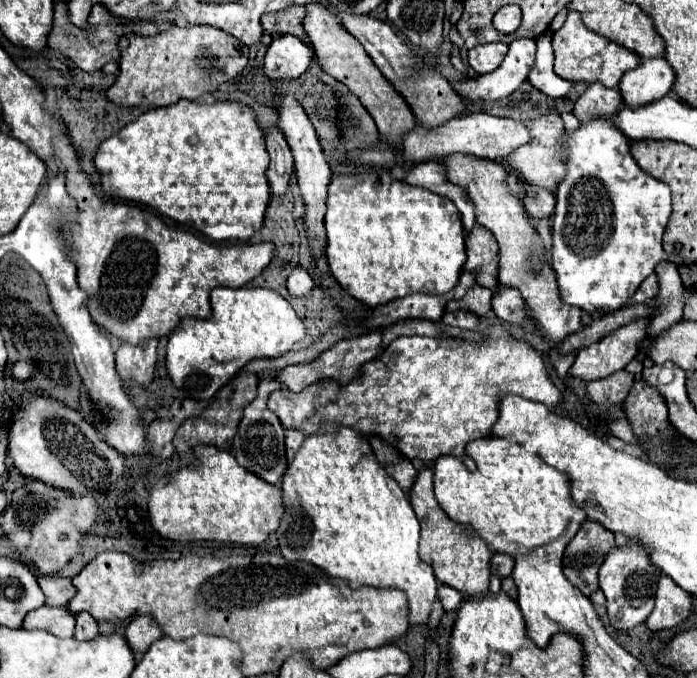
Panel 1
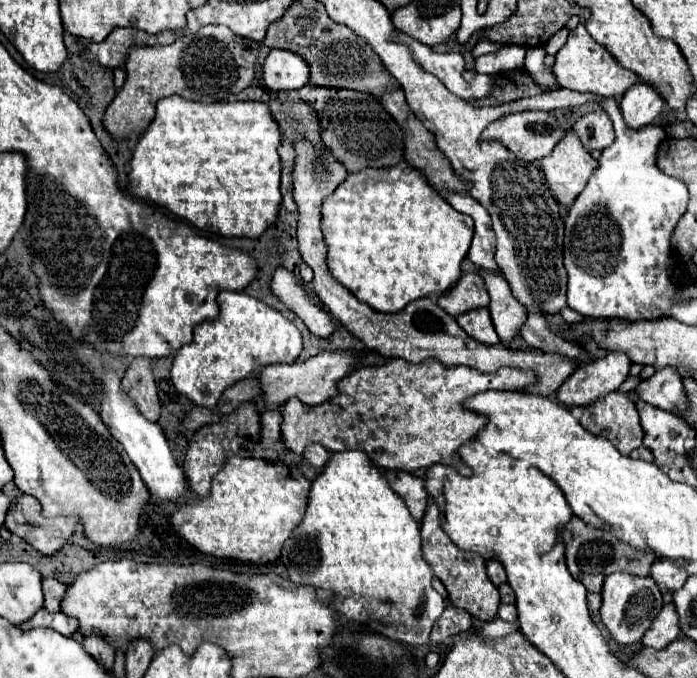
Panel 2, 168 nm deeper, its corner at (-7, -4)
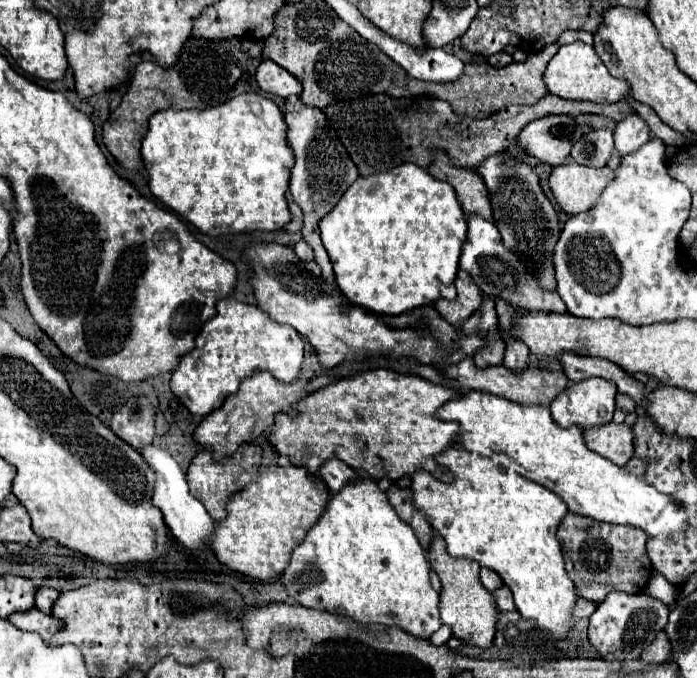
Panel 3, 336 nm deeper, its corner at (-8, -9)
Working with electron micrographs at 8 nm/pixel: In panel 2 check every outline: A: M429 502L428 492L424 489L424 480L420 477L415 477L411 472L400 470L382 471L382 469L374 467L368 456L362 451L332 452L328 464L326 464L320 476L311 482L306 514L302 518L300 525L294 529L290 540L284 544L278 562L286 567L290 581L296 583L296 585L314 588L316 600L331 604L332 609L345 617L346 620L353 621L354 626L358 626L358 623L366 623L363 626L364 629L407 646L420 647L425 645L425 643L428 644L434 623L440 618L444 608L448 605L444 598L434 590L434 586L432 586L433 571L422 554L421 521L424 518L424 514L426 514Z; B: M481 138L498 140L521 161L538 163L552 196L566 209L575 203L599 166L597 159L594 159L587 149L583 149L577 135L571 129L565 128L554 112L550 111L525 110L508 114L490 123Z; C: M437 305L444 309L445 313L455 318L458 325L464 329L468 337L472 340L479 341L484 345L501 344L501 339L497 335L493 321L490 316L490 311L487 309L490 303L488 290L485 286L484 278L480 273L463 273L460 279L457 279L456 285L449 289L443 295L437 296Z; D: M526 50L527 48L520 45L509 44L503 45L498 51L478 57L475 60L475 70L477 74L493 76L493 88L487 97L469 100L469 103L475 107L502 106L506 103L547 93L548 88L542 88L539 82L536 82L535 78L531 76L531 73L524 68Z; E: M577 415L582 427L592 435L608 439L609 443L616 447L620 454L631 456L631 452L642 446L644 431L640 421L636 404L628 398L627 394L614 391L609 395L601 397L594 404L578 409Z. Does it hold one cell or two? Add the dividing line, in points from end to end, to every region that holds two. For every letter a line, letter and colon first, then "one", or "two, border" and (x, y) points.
A: two, border (383, 471), (389, 487), (403, 501), (408, 511), (420, 522)
B: two, border (567, 129), (555, 147), (537, 162)
C: two, border (486, 308), (484, 306), (472, 308), (454, 317)
D: two, border (523, 68), (495, 72), (492, 75)
E: one

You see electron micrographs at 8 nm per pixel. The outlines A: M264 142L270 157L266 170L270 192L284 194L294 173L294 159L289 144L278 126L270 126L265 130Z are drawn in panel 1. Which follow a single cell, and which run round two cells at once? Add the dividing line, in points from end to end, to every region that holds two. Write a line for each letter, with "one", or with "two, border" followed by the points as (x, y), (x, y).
A: one

